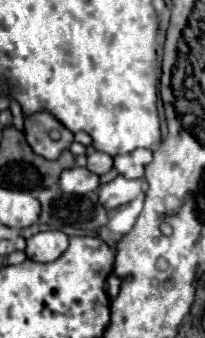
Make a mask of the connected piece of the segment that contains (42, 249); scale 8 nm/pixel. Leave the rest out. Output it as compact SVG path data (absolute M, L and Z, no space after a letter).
M55 230L55 232L39 232L27 238L25 254L33 262L53 262L57 260L69 246L69 236Z

